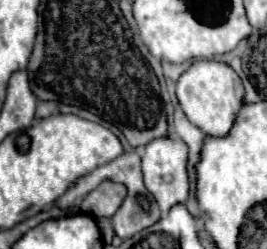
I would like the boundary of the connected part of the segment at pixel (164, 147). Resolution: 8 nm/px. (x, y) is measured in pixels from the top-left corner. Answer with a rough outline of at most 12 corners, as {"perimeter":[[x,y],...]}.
{"perimeter":[[186,143],[140,149],[144,183],[162,213],[190,191]]}

